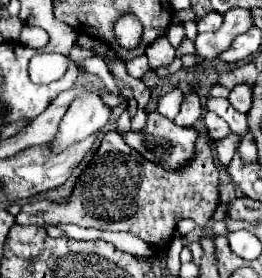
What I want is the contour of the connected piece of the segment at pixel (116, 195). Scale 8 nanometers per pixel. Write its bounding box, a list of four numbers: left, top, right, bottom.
[16,132,218,252]

